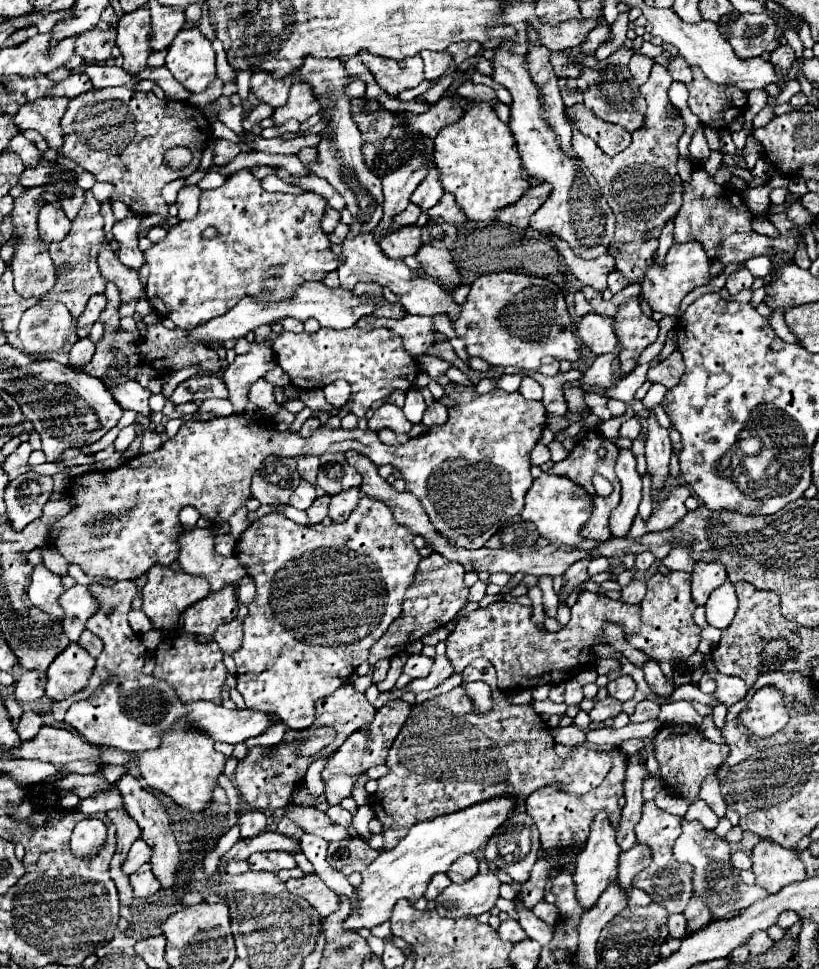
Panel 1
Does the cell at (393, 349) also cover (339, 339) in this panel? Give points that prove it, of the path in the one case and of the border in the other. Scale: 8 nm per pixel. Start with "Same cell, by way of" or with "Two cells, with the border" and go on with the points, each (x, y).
Same cell, by way of (367, 339)

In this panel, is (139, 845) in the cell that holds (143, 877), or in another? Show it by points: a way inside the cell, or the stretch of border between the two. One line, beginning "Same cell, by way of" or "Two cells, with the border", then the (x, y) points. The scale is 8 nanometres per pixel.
Two cells, with the border (129, 875), (132, 875), (134, 872), (136, 872), (136, 870), (140, 868), (142, 864), (145, 864), (146, 862), (150, 861)

